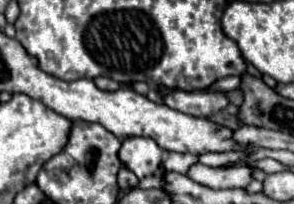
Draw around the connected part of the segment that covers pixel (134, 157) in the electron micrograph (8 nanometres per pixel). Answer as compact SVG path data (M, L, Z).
M124 138L118 150L120 162L132 170L138 178L152 176L166 159L168 152L160 148L152 138Z

